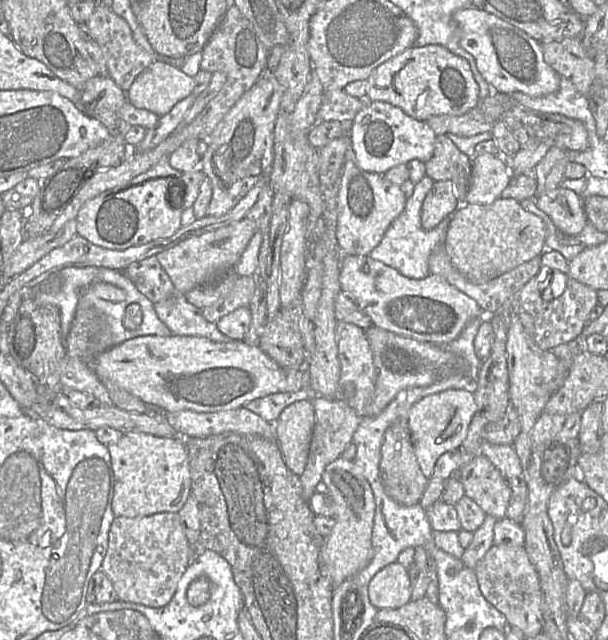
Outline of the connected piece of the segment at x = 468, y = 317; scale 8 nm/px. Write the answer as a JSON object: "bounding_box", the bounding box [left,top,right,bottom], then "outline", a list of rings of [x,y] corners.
{"bounding_box":[339,254,485,345],"outline":[[[343,254],[340,260],[339,281],[341,290],[355,300],[359,308],[370,317],[373,325],[422,342],[446,345],[455,340],[470,321],[477,318],[482,320],[485,316],[474,299],[458,290],[443,277],[429,274],[421,279],[408,278],[368,255]]]}

